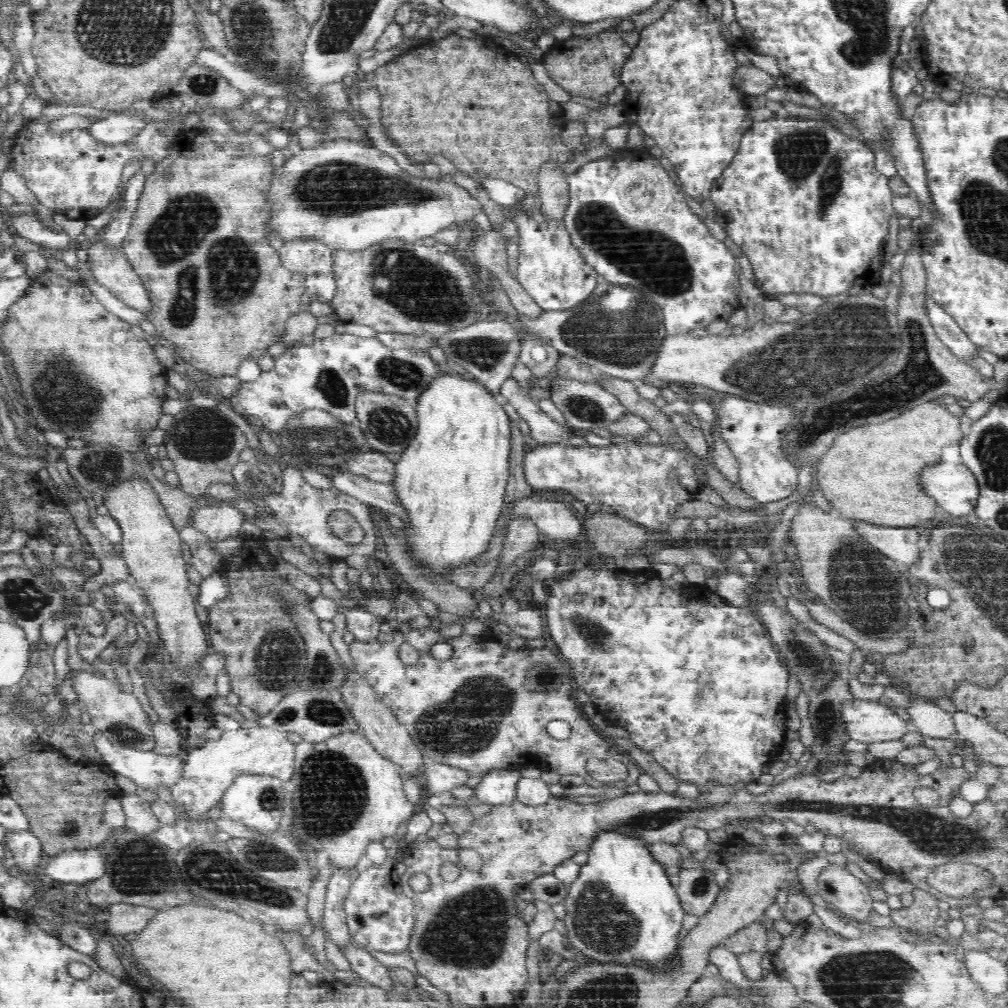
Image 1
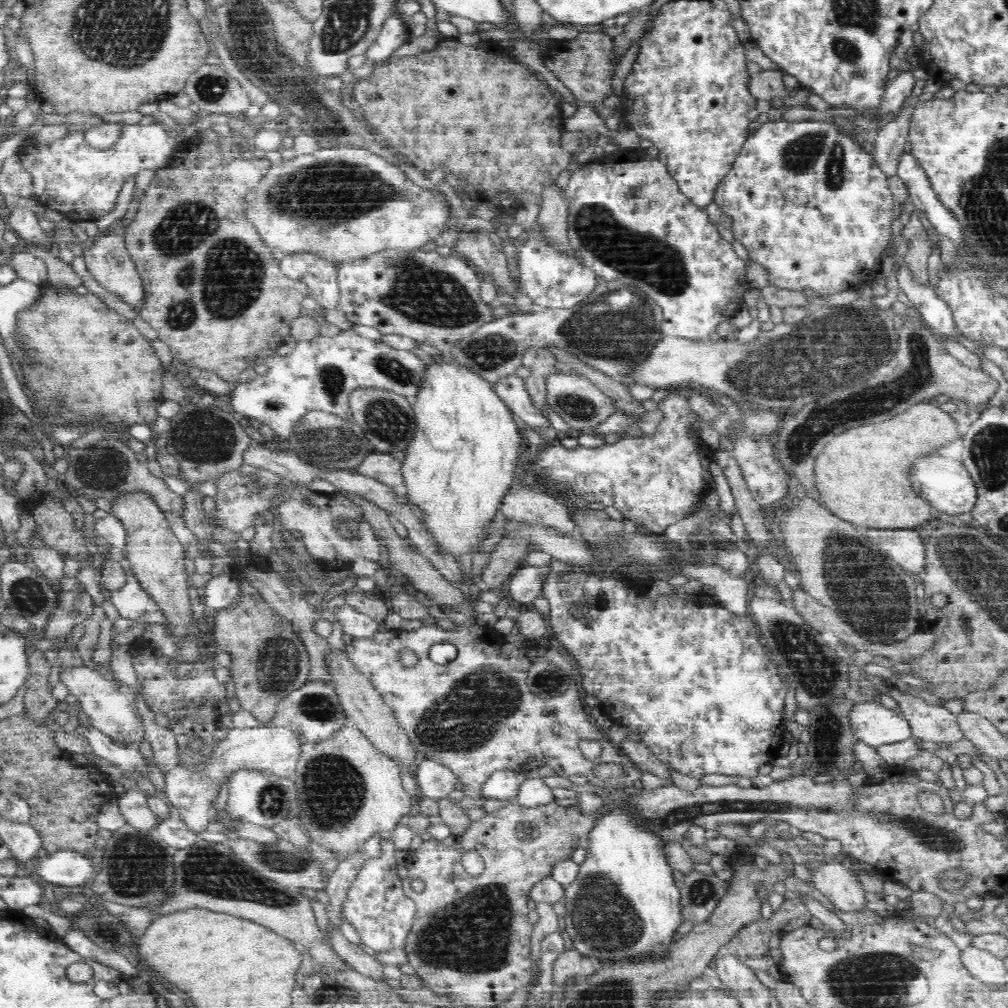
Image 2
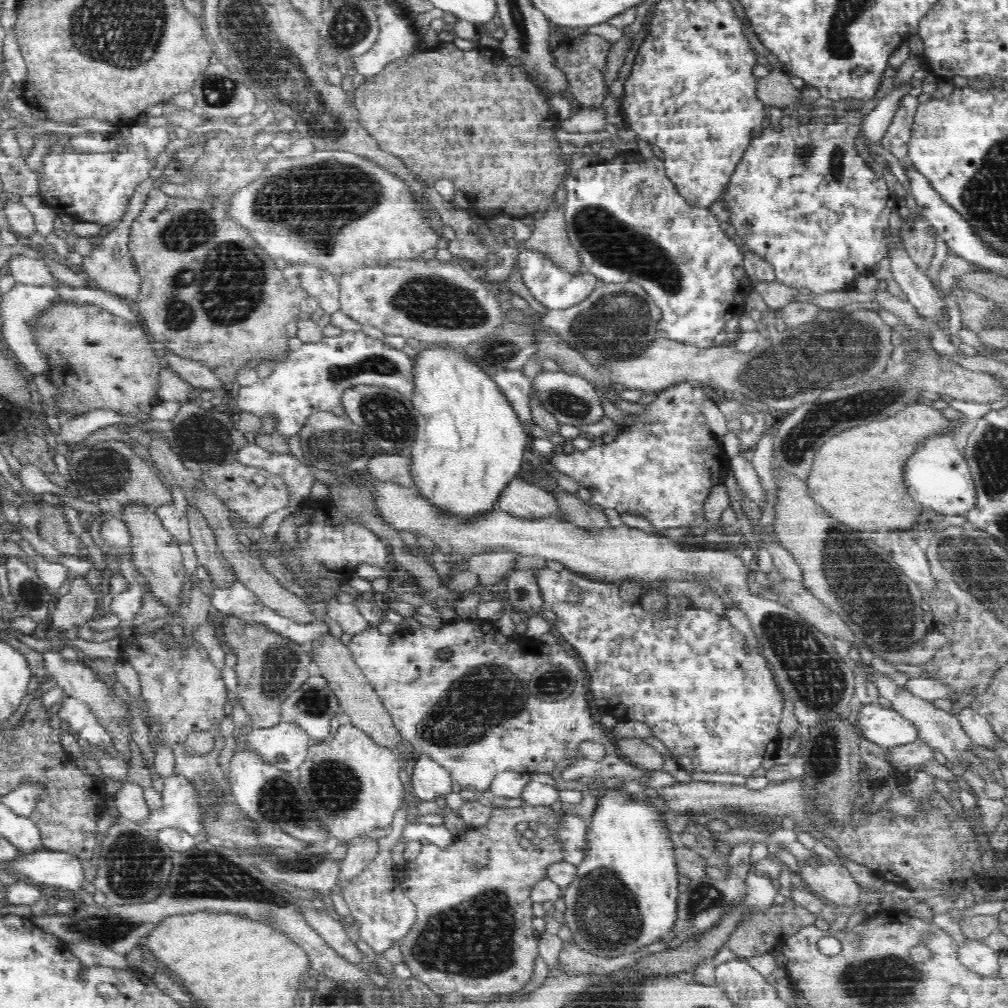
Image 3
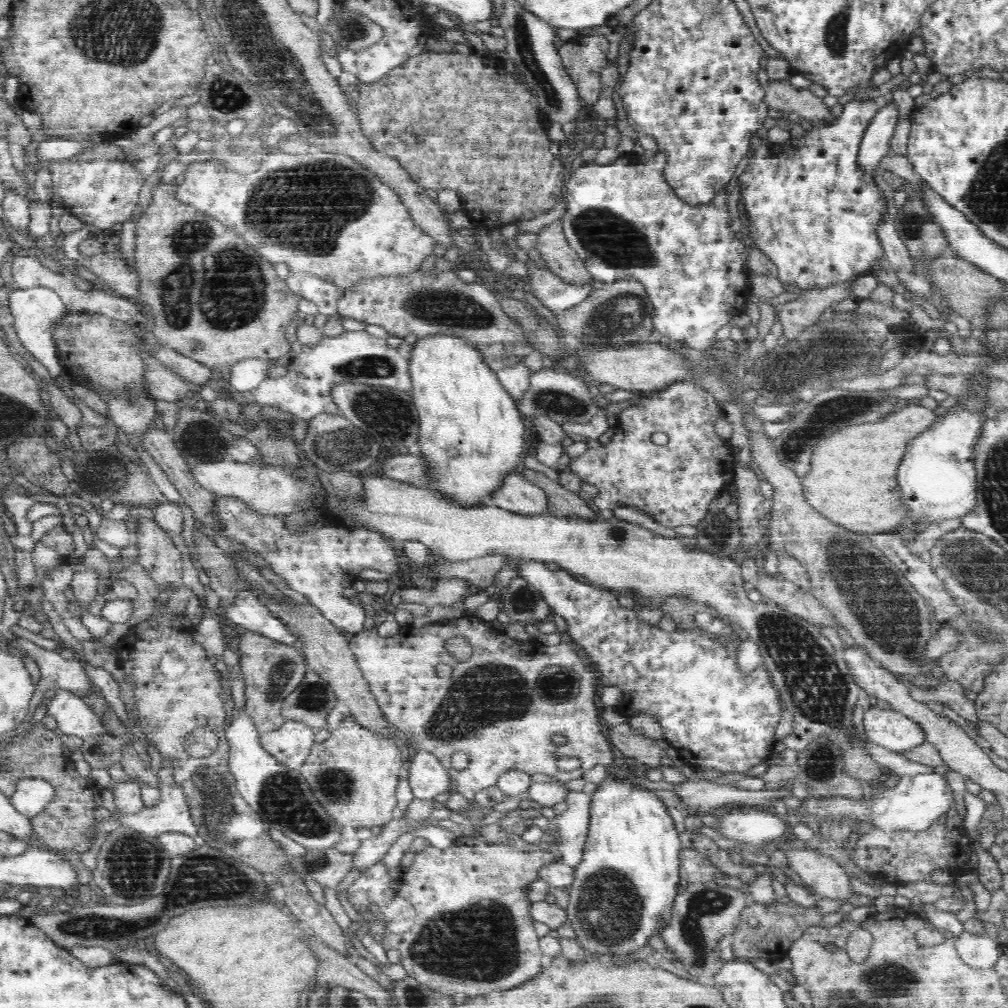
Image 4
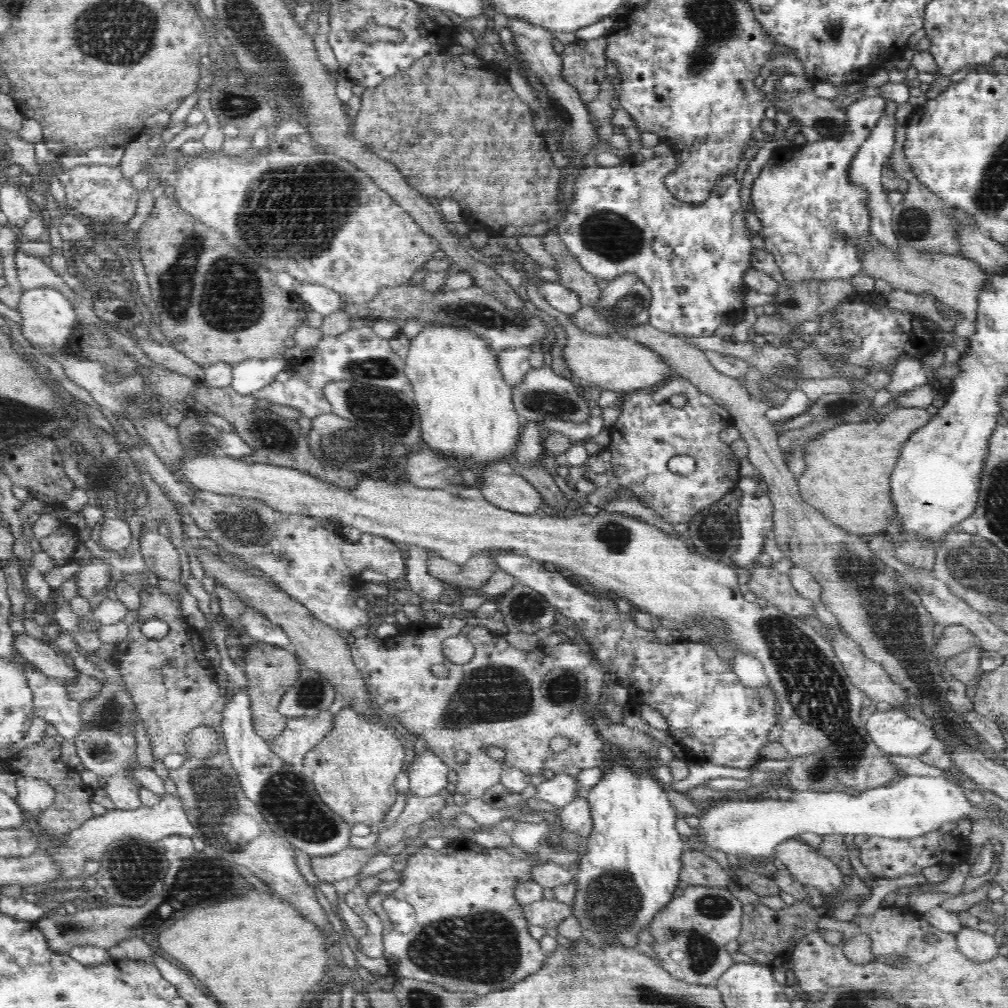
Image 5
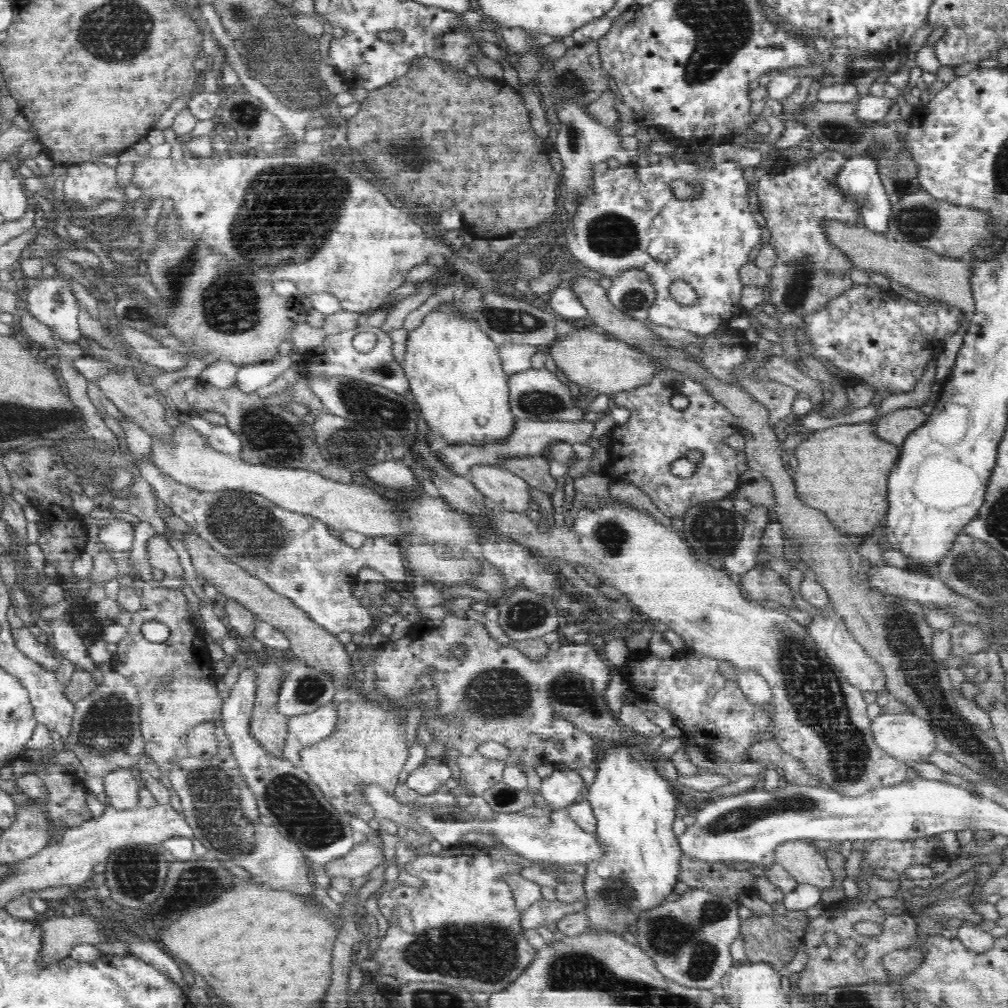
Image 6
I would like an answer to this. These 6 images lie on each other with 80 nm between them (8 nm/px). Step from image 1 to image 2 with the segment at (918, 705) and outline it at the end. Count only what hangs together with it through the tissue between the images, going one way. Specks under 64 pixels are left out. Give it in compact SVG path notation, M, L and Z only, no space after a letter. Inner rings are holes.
M888 685L888 696L900 707L900 714L909 722L914 738L936 744L952 744L964 738L956 715L942 705L927 704L921 697Z

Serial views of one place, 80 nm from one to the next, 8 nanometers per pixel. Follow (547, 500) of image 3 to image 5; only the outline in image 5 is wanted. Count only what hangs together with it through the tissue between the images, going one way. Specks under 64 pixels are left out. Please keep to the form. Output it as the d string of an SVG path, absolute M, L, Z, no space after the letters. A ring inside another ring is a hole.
M491 468L482 470L484 482L477 494L492 504L520 514L537 514L541 511L543 497L528 479L519 474L502 474Z

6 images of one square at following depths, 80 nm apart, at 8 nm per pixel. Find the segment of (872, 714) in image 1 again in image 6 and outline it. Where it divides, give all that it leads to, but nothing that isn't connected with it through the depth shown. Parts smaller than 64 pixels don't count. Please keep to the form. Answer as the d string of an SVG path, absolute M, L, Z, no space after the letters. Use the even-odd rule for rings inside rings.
M912 712L878 714L871 723L870 728L876 744L896 760L927 761L928 756L935 750L935 734L929 721L918 719Z

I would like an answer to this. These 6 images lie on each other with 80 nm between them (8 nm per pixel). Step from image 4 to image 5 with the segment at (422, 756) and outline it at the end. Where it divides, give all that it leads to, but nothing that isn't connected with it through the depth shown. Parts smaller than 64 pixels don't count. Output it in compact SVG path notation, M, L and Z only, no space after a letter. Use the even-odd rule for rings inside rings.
M417 738L415 759L409 768L409 786L413 795L423 798L445 793L450 768L434 752L427 751L426 739Z

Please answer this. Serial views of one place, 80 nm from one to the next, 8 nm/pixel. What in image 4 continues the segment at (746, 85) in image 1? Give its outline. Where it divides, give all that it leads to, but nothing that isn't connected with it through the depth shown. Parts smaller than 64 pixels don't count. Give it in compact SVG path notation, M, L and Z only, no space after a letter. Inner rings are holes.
M787 78L768 83L768 88L766 92L762 92L762 96L769 109L788 113L796 112L813 125L825 122L825 125L830 126L839 117L832 115L831 108L824 104L822 98L814 96L810 89L798 89L792 86Z

